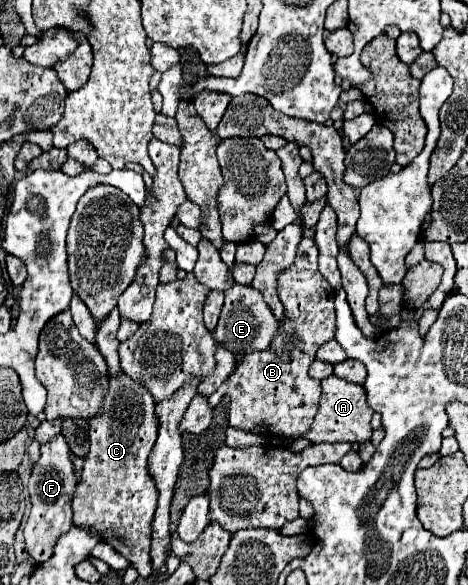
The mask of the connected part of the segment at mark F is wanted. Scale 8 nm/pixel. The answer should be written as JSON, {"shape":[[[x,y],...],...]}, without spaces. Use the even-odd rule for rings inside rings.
{"shape":[[[58,434],[56,438],[40,446],[40,458],[32,466],[28,490],[30,490],[32,510],[24,528],[24,540],[26,540],[28,554],[40,564],[52,556],[52,548],[56,546],[56,540],[60,538],[60,534],[72,528],[70,500],[76,490],[76,476],[70,460],[70,448],[62,434]]]}

